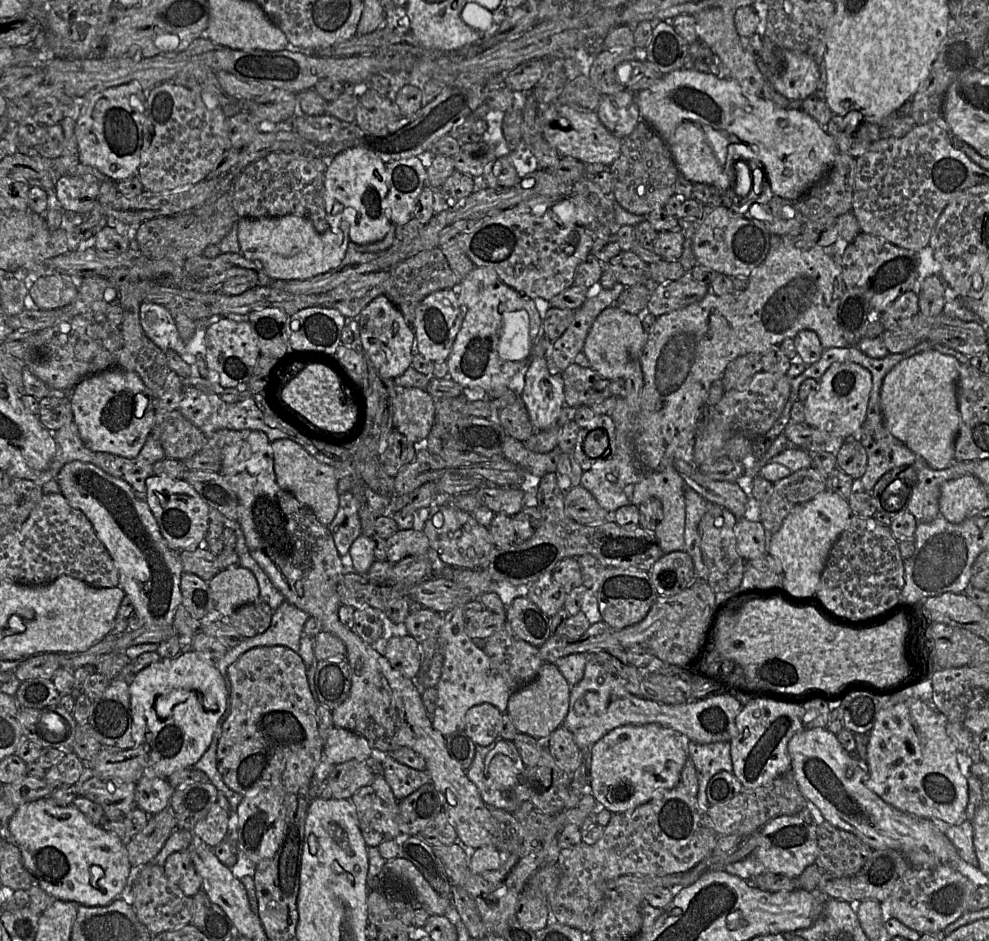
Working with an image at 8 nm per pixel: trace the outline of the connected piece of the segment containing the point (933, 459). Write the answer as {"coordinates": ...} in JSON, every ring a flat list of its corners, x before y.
{"coordinates":[[935,350,917,353,900,361,883,379,880,405,887,430,930,467,942,470,955,461,955,441,961,416,957,380,961,363]]}

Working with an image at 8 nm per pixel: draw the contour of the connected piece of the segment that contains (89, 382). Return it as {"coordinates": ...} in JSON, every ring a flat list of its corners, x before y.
{"coordinates":[[109,369,85,377,72,390,70,403,79,435,85,446,94,452,133,459,155,426,155,399,134,372]]}

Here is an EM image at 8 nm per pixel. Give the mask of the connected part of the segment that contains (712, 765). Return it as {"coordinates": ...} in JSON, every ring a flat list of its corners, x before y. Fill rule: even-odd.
{"coordinates":[[685,741,685,744,688,756,693,761,697,773,698,793,696,798,699,805,707,810,710,804,707,800,706,788,711,777,721,771,732,773,730,743,699,744]]}

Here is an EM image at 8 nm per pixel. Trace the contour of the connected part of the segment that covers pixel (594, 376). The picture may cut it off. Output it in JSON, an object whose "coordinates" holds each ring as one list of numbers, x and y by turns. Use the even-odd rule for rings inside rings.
{"coordinates":[[573,362,561,372,561,377,567,407,590,407,611,395,610,381,591,367,581,367]]}

